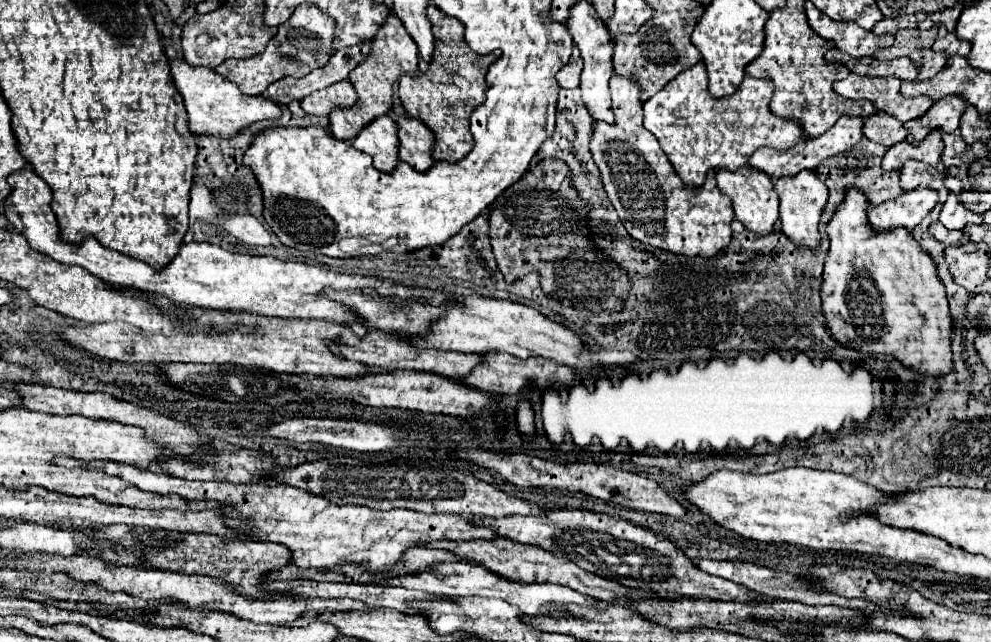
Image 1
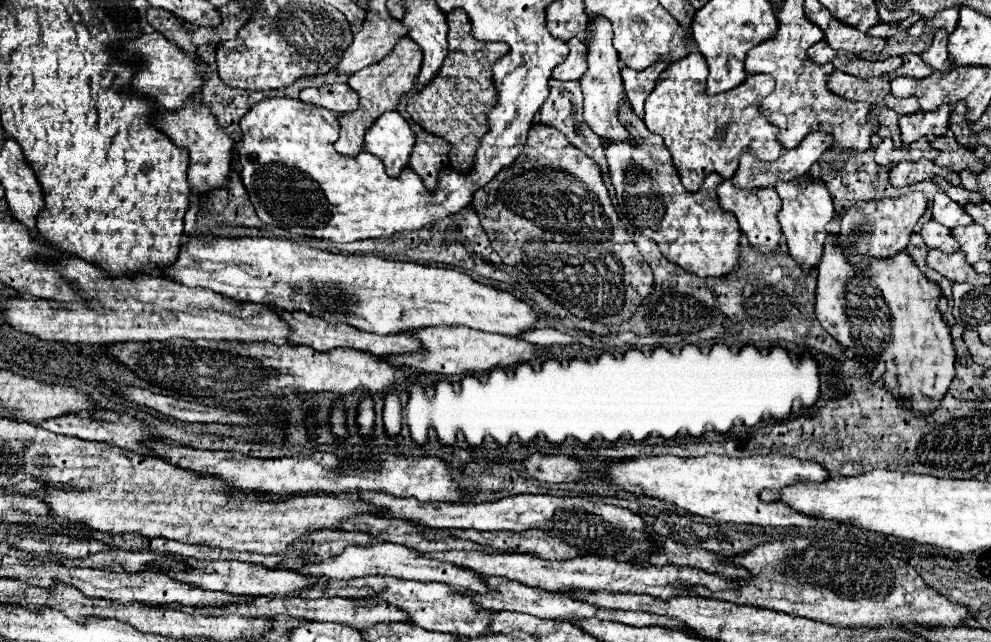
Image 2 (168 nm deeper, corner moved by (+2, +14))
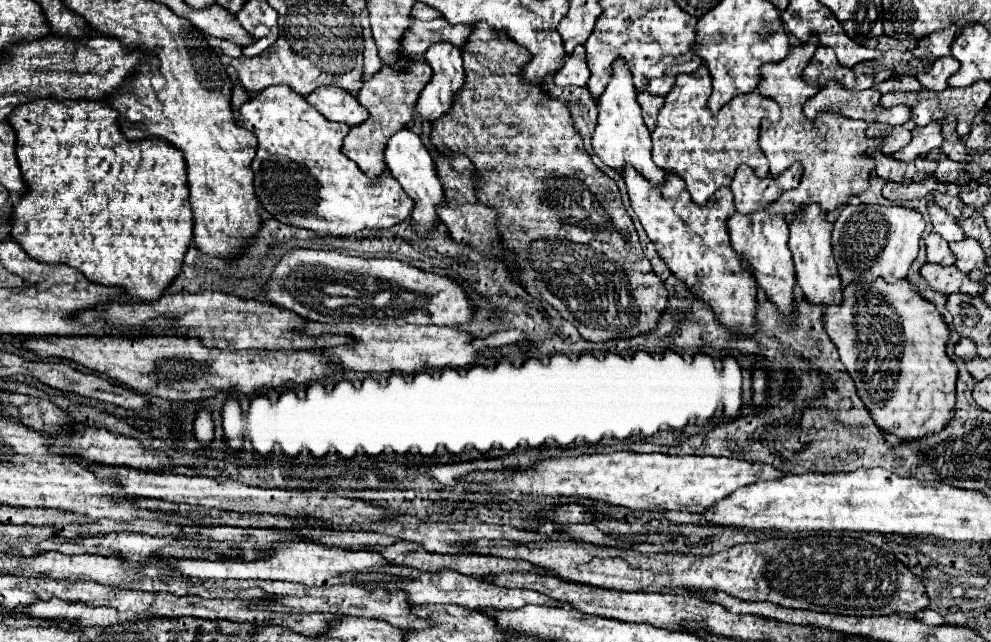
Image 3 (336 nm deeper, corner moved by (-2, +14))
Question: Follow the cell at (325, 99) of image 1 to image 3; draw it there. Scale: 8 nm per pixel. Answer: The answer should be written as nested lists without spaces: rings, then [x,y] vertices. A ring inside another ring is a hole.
[[[339,86],[317,88],[315,92],[311,92],[307,96],[307,102],[317,112],[321,112],[327,120],[343,122],[347,126],[361,124],[369,116],[369,112],[359,104],[359,100],[351,92],[347,92]]]

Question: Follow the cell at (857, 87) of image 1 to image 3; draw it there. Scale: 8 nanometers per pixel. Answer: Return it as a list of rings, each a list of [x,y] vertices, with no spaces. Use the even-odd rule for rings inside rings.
[[[831,80],[805,104],[803,110],[809,120],[813,120],[819,110],[831,108],[833,112],[841,112],[847,118],[875,120],[875,122],[885,122],[895,126],[911,122],[911,108],[907,106],[883,108],[879,104],[879,98],[881,92],[877,92],[875,88],[855,92],[855,90],[847,90],[841,82]]]

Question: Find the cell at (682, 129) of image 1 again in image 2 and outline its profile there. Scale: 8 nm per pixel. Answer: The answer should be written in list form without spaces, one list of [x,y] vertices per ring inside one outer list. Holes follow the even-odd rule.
[[[691,52],[687,58],[677,60],[665,68],[665,72],[659,76],[655,90],[651,92],[651,132],[659,134],[665,140],[665,146],[671,152],[673,164],[681,176],[683,186],[689,192],[699,192],[705,176],[709,172],[721,174],[725,180],[731,178],[737,170],[739,156],[745,152],[755,154],[755,158],[763,162],[773,162],[781,154],[781,144],[777,140],[777,128],[771,126],[761,114],[759,114],[759,104],[761,100],[771,92],[771,76],[769,74],[749,74],[747,80],[723,94],[709,96],[705,92],[705,80],[707,80],[707,64],[701,52]]]

